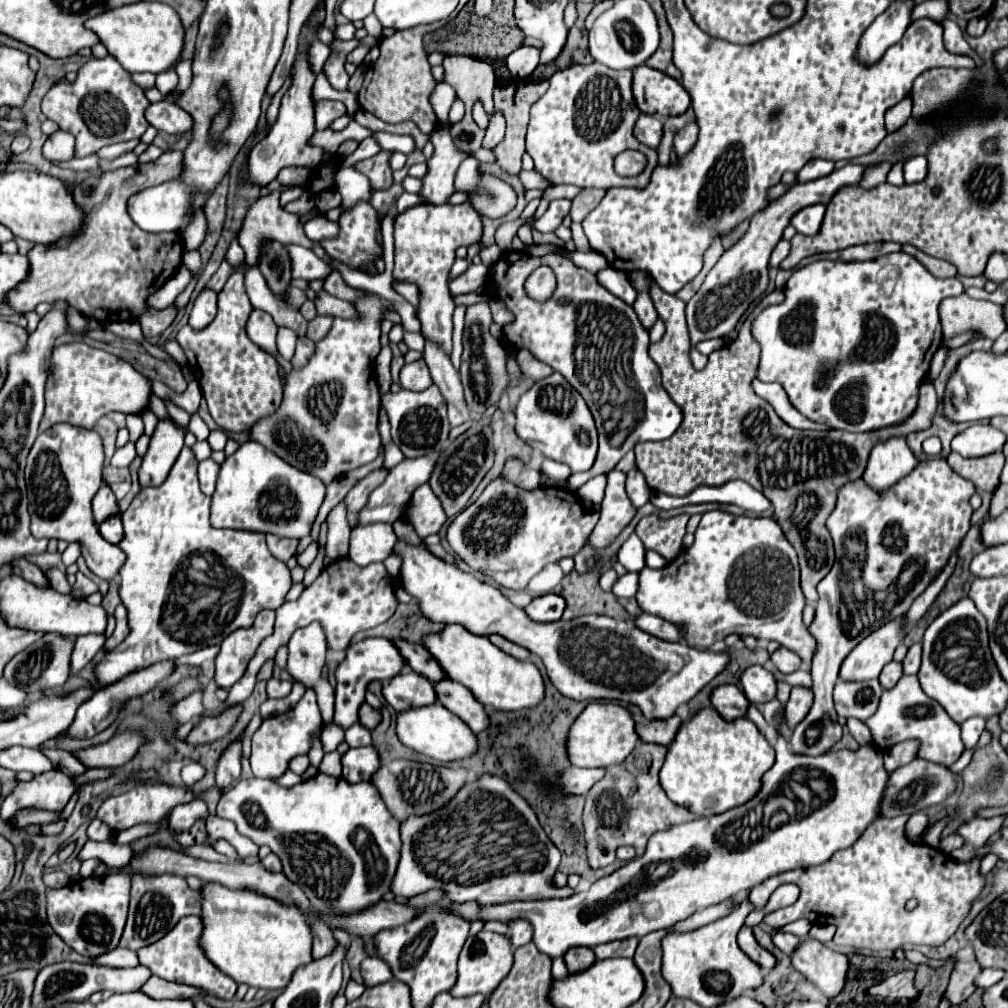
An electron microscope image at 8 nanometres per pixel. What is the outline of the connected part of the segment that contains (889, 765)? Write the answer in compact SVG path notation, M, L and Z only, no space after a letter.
M905 741L905 743L897 743L895 747L887 749L887 753L883 755L885 761L885 769L891 773L897 767L903 767L905 763L911 763L917 757L917 741Z

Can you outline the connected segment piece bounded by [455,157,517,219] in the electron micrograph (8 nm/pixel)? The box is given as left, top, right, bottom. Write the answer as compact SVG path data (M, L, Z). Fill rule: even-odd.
M473 157L461 161L455 173L455 191L467 193L473 209L489 219L501 219L517 205L515 189L491 173L481 173L479 161Z

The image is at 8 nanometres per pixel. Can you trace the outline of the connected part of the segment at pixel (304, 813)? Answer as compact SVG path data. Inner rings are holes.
M317 773L313 779L307 779L295 787L281 787L277 785L275 781L271 779L241 779L239 783L235 783L231 789L227 789L223 795L221 795L221 801L217 805L217 815L223 817L223 819L229 819L237 825L237 831L245 837L249 837L253 843L257 843L259 847L261 845L269 845L271 851L281 859L283 863L283 873L293 881L297 883L303 893L307 895L307 899L311 901L311 905L321 911L321 913L355 913L355 911L363 911L371 905L375 905L377 901L381 901L381 897L389 891L389 885L391 885L391 879L395 875L395 869L397 869L397 859L399 859L399 849L401 849L401 839L399 839L399 823L397 819L393 819L393 815L389 813L389 809L385 807L379 791L369 783L369 781L363 781L363 783L347 783L345 779L337 779L337 777L331 777L331 775L325 775L325 773Z

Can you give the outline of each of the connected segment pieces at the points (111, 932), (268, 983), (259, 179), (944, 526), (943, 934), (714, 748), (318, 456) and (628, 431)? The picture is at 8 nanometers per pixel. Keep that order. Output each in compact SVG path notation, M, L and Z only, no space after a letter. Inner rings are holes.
M107 875L77 879L65 889L53 889L47 893L47 917L53 931L77 953L85 957L97 957L119 945L123 935L127 905L129 905L129 875Z
M205 883L201 887L201 921L201 951L235 983L245 983L257 989L285 989L293 971L313 959L309 917L297 905L279 903L257 891Z
M307 25L301 31L301 39L299 39L299 53L297 53L297 61L291 69L293 73L293 85L291 89L285 93L277 121L273 123L269 135L265 139L261 139L251 155L249 155L249 181L257 187L265 187L269 185L273 179L277 179L279 171L285 167L317 167L319 159L321 159L321 147L309 147L307 141L309 137L315 133L315 119L313 119L313 99L311 99L311 89L315 83L315 75L309 69L307 63L307 51L311 41L317 37L317 31L311 31Z
M945 459L919 461L917 467L909 475L905 475L901 481L897 481L889 491L879 493L881 499L875 499L875 491L863 479L849 481L839 487L835 509L831 511L831 515L827 519L827 529L835 543L835 553L845 553L845 541L849 539L849 535L853 531L859 533L861 543L867 545L863 581L867 583L867 587L871 591L885 591L885 589L897 585L901 571L907 567L913 569L913 587L909 591L905 591L897 599L895 607L891 609L891 619L895 619L909 611L915 597L919 597L927 589L927 585L939 575L939 571L945 567L945 563L949 561L955 547L961 543L961 539L969 531L969 523L971 523L971 515L973 515L969 499L973 493L975 493L975 485L971 481L963 479L961 475L957 475Z
M899 815L893 819L875 819L875 823L869 825L867 831L863 831L861 839L853 843L853 847L837 851L829 861L817 865L817 867L805 867L797 871L787 871L785 875L773 875L753 887L749 891L749 901L763 909L771 893L783 885L783 883L795 883L801 889L801 895L797 903L791 907L779 909L771 915L767 915L763 921L777 929L791 921L797 921L801 917L809 919L815 925L837 925L837 933L833 937L835 945L845 945L853 949L869 949L869 951L893 951L903 945L943 945L961 925L965 915L969 913L971 901L981 893L985 879L979 875L979 861L971 859L967 863L959 863L951 859L947 853L941 853L929 845L917 845L911 843L905 837L905 824L909 815ZM909 899L917 899L917 907L907 911L905 903Z
M705 707L699 709L691 719L681 723L675 741L667 749L665 763L659 771L659 783L673 803L687 807L699 817L717 815L721 811L747 803L761 789L761 777L765 775L765 771L769 771L769 767L773 767L773 759L775 751L759 733L755 723L751 723L747 717L725 721L713 707Z
M367 293L365 297L353 301L357 309L357 319L333 319L329 333L315 343L315 353L307 365L301 369L291 369L285 373L285 391L283 401L273 415L259 419L251 431L249 439L261 443L275 455L279 455L289 465L319 477L323 483L331 483L335 477L357 469L365 463L371 463L379 457L379 431L377 431L377 415L379 415L379 389L373 375L373 363L381 351L381 320L384 311L395 311L386 299Z
M511 253L511 255L513 255L511 261L517 259L515 263L511 263L507 257L501 257L491 267L491 283L495 287L497 297L505 301L505 305L509 307L511 313L515 313L515 321L503 329L507 345L517 345L517 349L529 349L537 359L541 359L543 363L551 365L553 371L559 371L583 395L583 399L585 399L587 407L591 409L591 413L595 417L595 423L597 423L599 453L597 453L595 465L589 471L585 471L585 473L573 473L569 477L569 485L573 489L579 489L591 477L609 473L623 459L623 455L627 451L631 451L639 441L663 441L663 439L669 439L677 431L677 427L681 425L683 413L673 403L673 399L663 391L659 369L653 363L653 359L649 357L649 353L647 353L649 333L639 323L633 307L629 307L627 303L623 303L621 299L617 299L609 291L605 291L605 287L601 287L597 283L593 273L577 267L567 257L547 255L543 259L537 259L537 257L531 257L527 253ZM541 263L551 267L551 271L557 277L557 287L555 287L553 295L547 301L543 301L543 303L531 299L525 293L527 277ZM501 265L505 265L507 269L499 271ZM561 297L567 297L573 303L569 303L567 307L561 307L559 305Z

